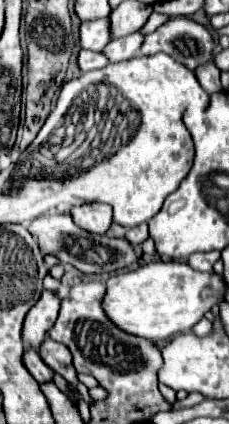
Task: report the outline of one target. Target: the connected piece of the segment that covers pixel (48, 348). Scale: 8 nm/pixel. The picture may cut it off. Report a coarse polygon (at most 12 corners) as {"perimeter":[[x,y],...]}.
{"perimeter":[[52,338],[40,346],[42,360],[77,387],[88,404],[88,388],[76,378],[72,354]]}

